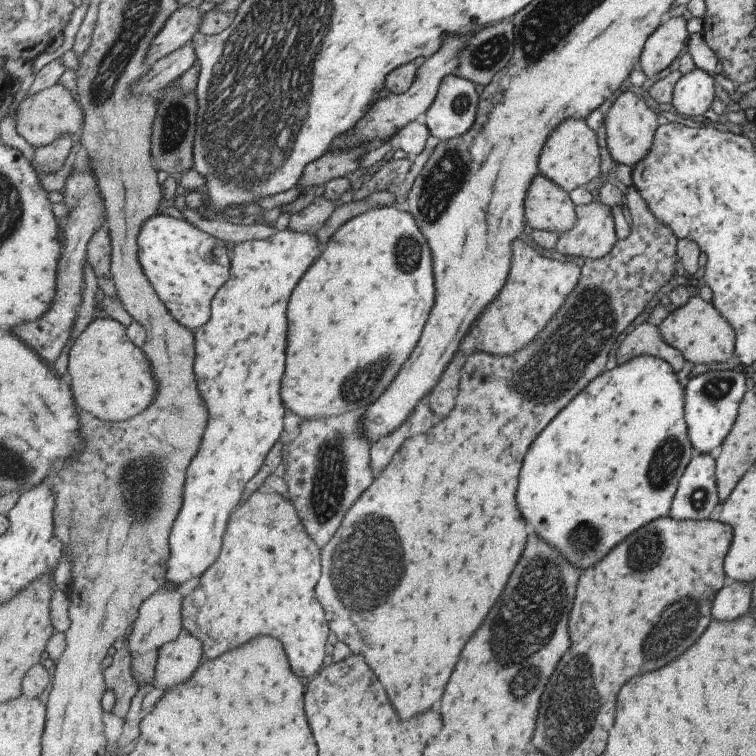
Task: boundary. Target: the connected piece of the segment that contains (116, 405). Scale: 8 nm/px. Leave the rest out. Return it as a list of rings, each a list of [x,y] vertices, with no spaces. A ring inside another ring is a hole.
[[[106,316],[92,319],[82,332],[69,358],[75,402],[83,410],[109,422],[132,419],[150,408],[157,398],[159,382],[147,353],[131,342],[128,327]]]

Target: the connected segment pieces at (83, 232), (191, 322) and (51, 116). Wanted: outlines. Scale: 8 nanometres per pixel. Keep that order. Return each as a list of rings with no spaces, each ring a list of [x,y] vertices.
[[[89,164],[83,168],[81,172],[71,172],[65,190],[62,196],[65,204],[69,208],[67,218],[61,223],[59,228],[63,232],[65,243],[61,248],[61,270],[63,270],[63,284],[59,284],[59,300],[55,300],[55,308],[51,310],[49,316],[43,316],[43,320],[39,320],[39,324],[25,324],[23,328],[17,330],[17,334],[27,340],[27,344],[31,344],[47,362],[55,362],[61,354],[61,350],[65,348],[69,336],[71,336],[71,328],[73,328],[73,320],[77,317],[79,305],[81,304],[81,292],[83,292],[83,264],[85,258],[88,260],[88,247],[91,242],[91,236],[99,230],[107,226],[105,200],[98,188],[99,184],[95,178],[93,164]]]
[[[164,214],[151,216],[139,232],[138,238],[139,258],[142,261],[143,270],[147,278],[151,281],[155,292],[163,300],[163,304],[170,310],[171,315],[180,323],[188,328],[199,330],[211,320],[211,302],[218,296],[221,288],[230,281],[233,268],[232,259],[229,258],[229,250],[225,242],[199,230],[186,219],[177,220]]]
[[[61,84],[24,98],[15,108],[13,116],[17,133],[35,148],[50,145],[63,134],[71,134],[79,138],[81,128],[84,128],[84,119],[85,112],[82,105],[75,100],[69,87],[66,88]]]

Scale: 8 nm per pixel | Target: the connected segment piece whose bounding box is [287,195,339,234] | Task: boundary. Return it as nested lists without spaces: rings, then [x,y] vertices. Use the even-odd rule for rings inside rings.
[[[322,195],[315,197],[306,208],[290,215],[287,229],[318,234],[338,207],[337,201],[331,201]]]

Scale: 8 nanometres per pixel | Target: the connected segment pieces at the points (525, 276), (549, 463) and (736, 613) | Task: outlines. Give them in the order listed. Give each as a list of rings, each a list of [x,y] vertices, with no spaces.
[[[517,240],[511,280],[503,290],[503,296],[495,300],[483,314],[483,320],[475,324],[475,332],[463,340],[463,354],[487,353],[510,356],[523,351],[527,344],[537,341],[550,326],[567,300],[578,288],[582,268],[575,262],[559,262],[541,256],[533,246]]]
[[[650,355],[635,357],[634,360],[629,361],[629,364],[623,364],[615,370],[609,370],[603,376],[599,376],[599,380],[595,380],[595,384],[591,384],[591,388],[585,388],[585,392],[581,392],[577,398],[574,398],[569,406],[538,436],[531,452],[527,452],[527,460],[523,464],[521,486],[519,486],[519,508],[521,508],[523,516],[535,526],[537,536],[541,536],[553,548],[559,548],[559,552],[571,564],[575,564],[581,570],[587,570],[587,568],[599,564],[615,546],[619,546],[625,538],[629,538],[643,526],[651,524],[657,518],[661,519],[661,516],[670,515],[689,460],[692,459],[691,446],[687,439],[686,388],[681,386],[675,370],[665,360]]]
[[[739,582],[727,584],[727,588],[723,588],[719,596],[715,596],[715,608],[711,608],[711,616],[715,616],[715,620],[719,622],[743,616],[749,610],[749,596],[751,596],[749,586]]]

